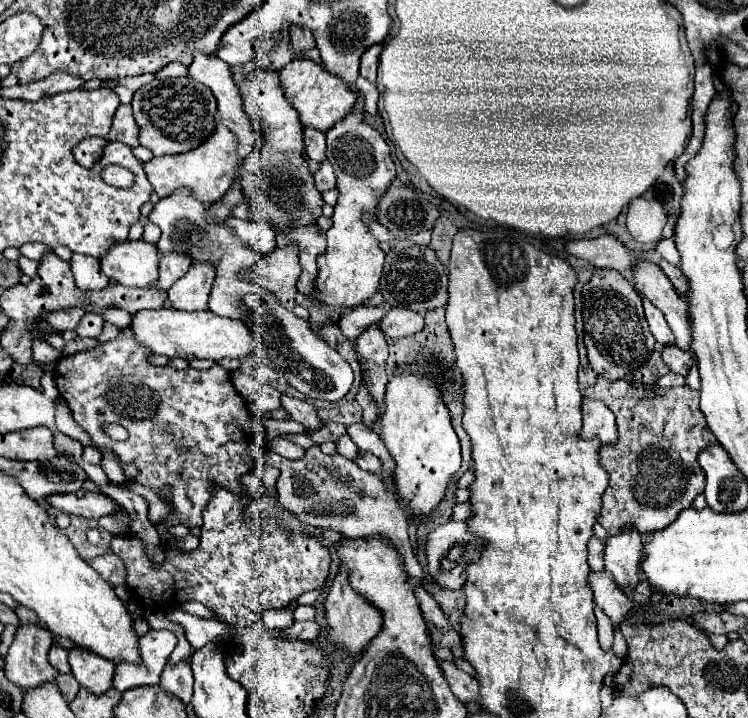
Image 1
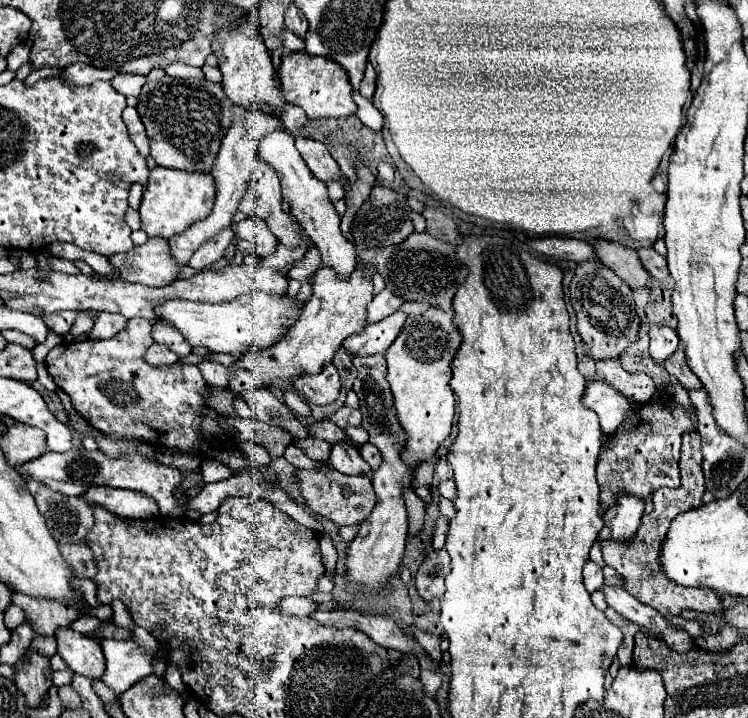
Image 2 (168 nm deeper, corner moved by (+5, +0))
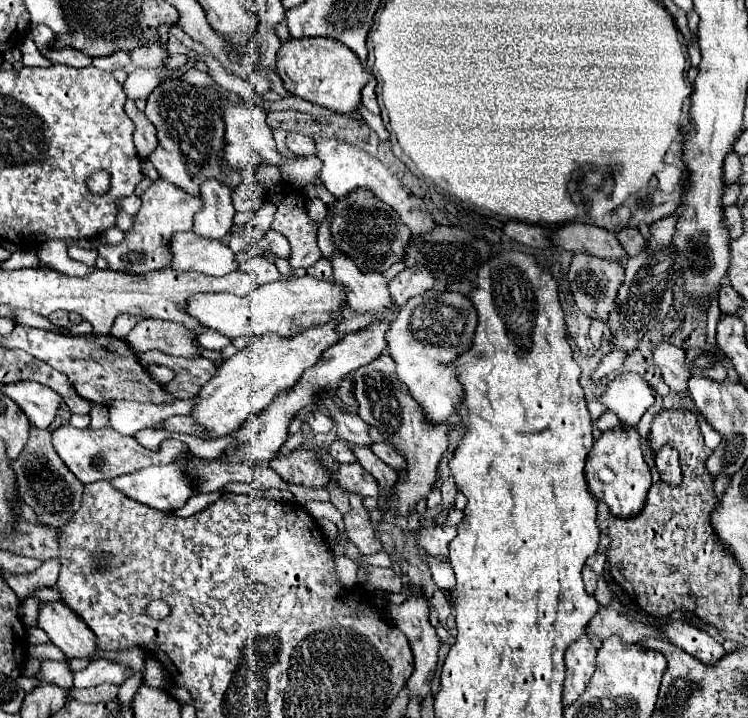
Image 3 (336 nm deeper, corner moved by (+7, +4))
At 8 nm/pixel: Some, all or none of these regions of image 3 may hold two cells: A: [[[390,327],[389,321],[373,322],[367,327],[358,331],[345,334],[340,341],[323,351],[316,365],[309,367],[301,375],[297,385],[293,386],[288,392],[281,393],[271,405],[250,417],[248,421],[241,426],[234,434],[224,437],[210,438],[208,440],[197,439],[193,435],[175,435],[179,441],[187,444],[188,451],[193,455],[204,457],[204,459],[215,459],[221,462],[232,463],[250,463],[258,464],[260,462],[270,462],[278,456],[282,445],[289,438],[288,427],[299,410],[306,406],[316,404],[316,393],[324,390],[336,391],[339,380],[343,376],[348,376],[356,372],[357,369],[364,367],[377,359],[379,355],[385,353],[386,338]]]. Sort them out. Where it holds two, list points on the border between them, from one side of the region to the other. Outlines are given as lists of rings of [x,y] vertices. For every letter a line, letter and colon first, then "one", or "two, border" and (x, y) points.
A: two, border (233, 434), (236, 443), (229, 446), (218, 459)

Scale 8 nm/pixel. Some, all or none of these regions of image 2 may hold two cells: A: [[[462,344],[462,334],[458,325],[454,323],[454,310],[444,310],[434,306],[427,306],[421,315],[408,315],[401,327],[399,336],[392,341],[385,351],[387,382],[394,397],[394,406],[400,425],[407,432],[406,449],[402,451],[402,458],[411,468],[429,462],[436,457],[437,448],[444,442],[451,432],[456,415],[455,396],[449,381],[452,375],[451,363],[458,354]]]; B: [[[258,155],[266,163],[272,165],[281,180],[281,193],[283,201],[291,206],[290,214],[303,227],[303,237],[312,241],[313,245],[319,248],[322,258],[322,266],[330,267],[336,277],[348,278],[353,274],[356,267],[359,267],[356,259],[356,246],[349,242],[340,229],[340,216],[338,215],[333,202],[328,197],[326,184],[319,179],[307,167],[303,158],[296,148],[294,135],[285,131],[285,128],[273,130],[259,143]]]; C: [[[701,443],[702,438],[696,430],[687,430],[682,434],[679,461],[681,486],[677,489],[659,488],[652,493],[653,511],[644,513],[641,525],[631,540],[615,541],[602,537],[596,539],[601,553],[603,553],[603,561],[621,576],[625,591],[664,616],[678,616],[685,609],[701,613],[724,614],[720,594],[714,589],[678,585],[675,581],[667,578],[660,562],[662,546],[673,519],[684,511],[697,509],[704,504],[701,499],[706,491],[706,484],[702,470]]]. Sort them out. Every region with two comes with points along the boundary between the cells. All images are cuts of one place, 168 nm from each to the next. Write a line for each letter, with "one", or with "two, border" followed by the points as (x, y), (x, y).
A: one
B: one
C: one

